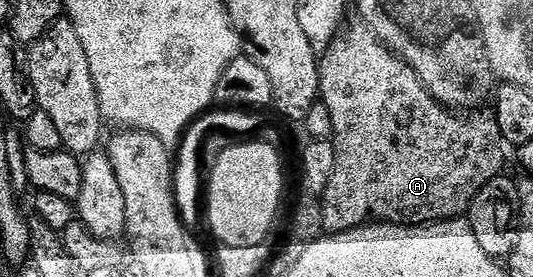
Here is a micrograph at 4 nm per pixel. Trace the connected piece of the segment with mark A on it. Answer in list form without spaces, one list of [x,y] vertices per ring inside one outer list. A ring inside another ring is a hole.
[[[356,22],[351,29],[349,28],[331,44],[330,48],[322,53],[319,61],[319,100],[325,106],[329,106],[329,114],[333,118],[333,130],[335,131],[333,137],[335,169],[329,178],[327,189],[321,194],[323,205],[321,218],[323,219],[324,233],[348,232],[354,228],[362,228],[376,222],[380,224],[432,226],[431,224],[437,223],[438,220],[454,222],[466,217],[471,211],[473,198],[477,198],[480,190],[504,171],[503,148],[505,149],[505,141],[499,129],[499,123],[496,122],[494,115],[487,110],[475,110],[470,114],[460,114],[458,111],[446,108],[444,104],[439,104],[429,94],[429,90],[423,85],[418,74],[402,58],[395,55],[391,49],[379,43],[378,38],[371,33],[366,24]]]

